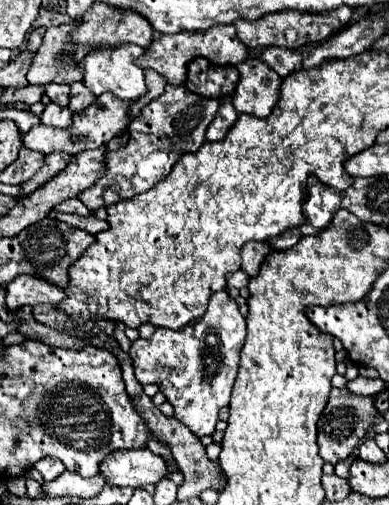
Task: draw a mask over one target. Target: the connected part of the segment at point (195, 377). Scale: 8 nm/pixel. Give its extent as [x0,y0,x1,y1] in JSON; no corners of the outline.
[128,290,246,438]

